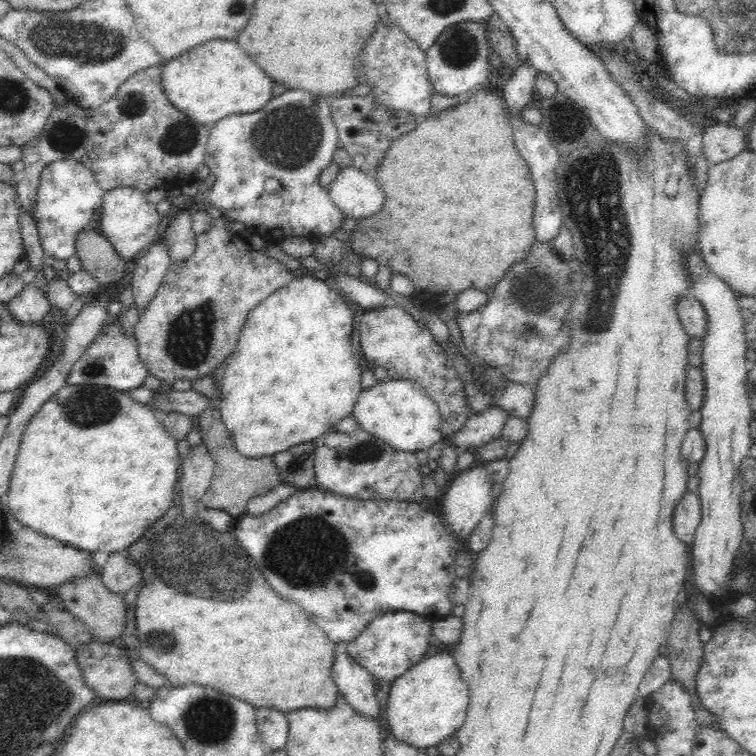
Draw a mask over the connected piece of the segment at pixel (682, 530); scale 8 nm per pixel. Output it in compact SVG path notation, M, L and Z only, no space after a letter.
M686 491L673 510L673 531L682 543L693 543L698 523L701 521L699 494Z

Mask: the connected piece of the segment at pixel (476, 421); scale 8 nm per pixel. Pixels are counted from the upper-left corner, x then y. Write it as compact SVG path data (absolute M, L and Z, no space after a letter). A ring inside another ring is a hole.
M488 405L483 411L474 413L468 422L460 428L460 432L454 432L447 437L455 440L459 446L453 446L459 452L462 450L475 451L483 444L501 436L501 430L508 422L507 410L498 406ZM464 446L467 446L464 448Z

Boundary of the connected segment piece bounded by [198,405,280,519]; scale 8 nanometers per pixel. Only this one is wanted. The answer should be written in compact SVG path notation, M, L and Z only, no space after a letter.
M213 405L208 410L204 410L198 416L198 425L200 425L200 433L202 433L202 442L208 447L210 456L215 462L211 485L201 498L202 507L221 510L235 519L246 516L248 502L252 498L268 494L280 484L279 472L273 458L268 455L247 457L240 454L226 430L218 406Z

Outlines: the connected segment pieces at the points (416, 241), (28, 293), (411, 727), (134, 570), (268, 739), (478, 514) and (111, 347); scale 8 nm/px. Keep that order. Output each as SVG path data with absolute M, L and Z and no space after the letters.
M479 87L475 93L467 95L464 103L452 106L430 117L426 116L414 130L410 130L410 132L396 138L390 144L388 150L385 150L384 156L380 159L373 176L378 186L384 190L384 196L386 196L384 206L374 214L356 219L355 228L349 231L350 236L343 241L346 248L352 250L354 254L374 258L380 265L388 266L391 274L401 273L410 278L411 281L418 280L418 282L412 282L414 290L417 292L422 291L425 299L436 298L436 302L442 302L442 304L454 300L456 294L460 290L464 290L464 288L476 288L480 292L494 290L494 284L504 276L506 268L512 262L524 258L524 254L528 254L528 246L534 240L534 224L532 224L534 184L532 184L532 180L526 180L526 178L530 178L528 166L518 156L518 152L514 148L515 142L512 140L513 127L511 126L508 112L509 110L502 96L498 96L496 92L491 93L485 88Z
M32 285L24 286L24 290L8 302L7 307L12 318L22 326L36 326L40 324L44 315L50 310L51 304L46 293Z
M440 650L420 659L392 682L386 708L390 732L400 742L419 749L436 746L440 739L452 736L464 724L469 704L468 684L454 655Z
M123 552L118 556L110 556L109 560L101 560L101 576L106 589L114 594L126 594L140 583L140 566L128 562Z
M256 708L257 729L267 751L277 751L286 747L289 736L289 722L285 712L276 709Z
M482 466L459 472L450 479L443 491L442 512L444 512L443 516L446 516L445 522L448 522L448 528L452 530L458 540L467 540L470 532L474 530L480 520L491 514L491 507L494 503L492 485L492 477L486 473Z
M123 314L117 316L113 322L100 329L92 345L88 346L80 360L70 369L66 379L68 386L106 386L124 392L142 386L149 372L140 360L135 333L129 334L122 325L123 317Z

